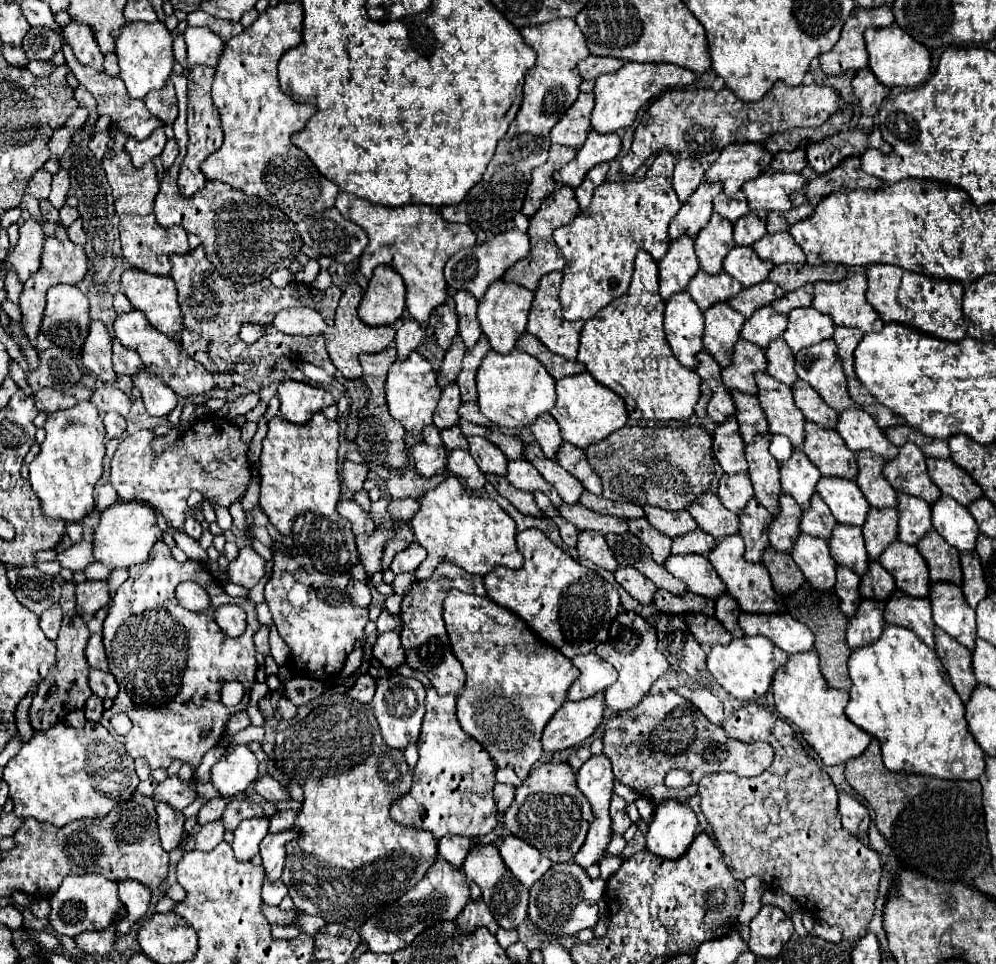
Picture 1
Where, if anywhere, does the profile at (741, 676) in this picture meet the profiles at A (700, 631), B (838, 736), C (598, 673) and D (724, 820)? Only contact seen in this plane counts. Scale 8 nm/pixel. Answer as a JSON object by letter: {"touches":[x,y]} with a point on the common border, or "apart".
{"A":{"touches":[720,644]},"B":{"touches":[777,671]},"C":"apart","D":{"touches":[750,701]}}

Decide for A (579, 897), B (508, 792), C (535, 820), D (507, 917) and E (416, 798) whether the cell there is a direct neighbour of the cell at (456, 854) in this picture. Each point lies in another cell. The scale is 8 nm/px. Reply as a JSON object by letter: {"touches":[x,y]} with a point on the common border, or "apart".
{"A":"apart","B":"apart","C":"apart","D":{"touches":[467,855]},"E":{"touches":[454,834]}}

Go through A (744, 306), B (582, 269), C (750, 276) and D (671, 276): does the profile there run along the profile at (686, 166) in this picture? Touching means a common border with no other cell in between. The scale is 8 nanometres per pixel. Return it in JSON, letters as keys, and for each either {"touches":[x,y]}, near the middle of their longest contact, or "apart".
{"A":"apart","B":{"touches":[672,183]},"C":"apart","D":"apart"}

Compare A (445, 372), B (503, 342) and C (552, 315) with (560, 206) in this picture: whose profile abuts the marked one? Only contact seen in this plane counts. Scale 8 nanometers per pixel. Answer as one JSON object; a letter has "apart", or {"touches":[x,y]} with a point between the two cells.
{"A":"apart","B":{"touches":[517,284]},"C":{"touches":[546,274]}}

